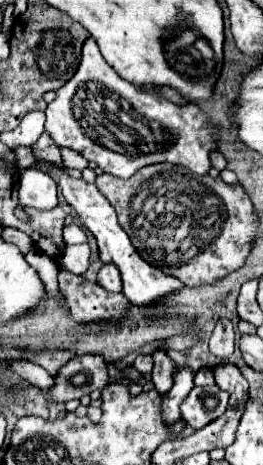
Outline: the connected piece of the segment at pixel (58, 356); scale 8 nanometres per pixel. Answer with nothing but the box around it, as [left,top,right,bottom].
[30,350,72,374]

